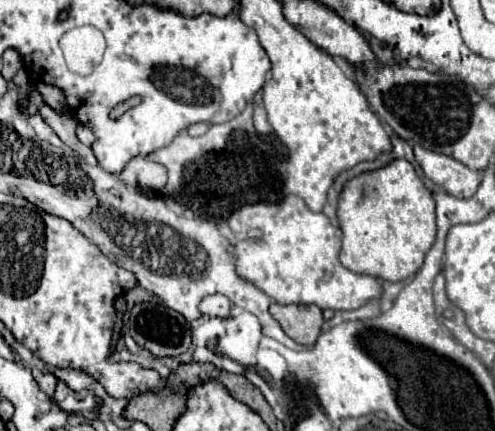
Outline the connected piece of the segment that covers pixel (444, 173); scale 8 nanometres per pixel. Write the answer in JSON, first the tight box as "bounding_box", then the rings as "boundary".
{"bounding_box":[413,146,479,198],"boundary":[[[413,146],[415,160],[421,164],[425,176],[441,186],[445,192],[457,198],[469,198],[479,188],[479,172],[467,168],[451,156],[425,150],[421,146]]]}

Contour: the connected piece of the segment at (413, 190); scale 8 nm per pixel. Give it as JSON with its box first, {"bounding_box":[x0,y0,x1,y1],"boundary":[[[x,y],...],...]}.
{"bounding_box":[337,160,435,282],"boundary":[[[393,160],[389,166],[377,170],[375,176],[351,180],[339,196],[337,216],[343,230],[341,264],[355,274],[367,274],[385,282],[401,282],[423,266],[423,258],[435,242],[435,202],[407,160]]]}

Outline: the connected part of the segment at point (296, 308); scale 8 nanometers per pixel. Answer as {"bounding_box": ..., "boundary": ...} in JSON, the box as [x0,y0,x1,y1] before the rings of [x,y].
{"bounding_box":[269,304,323,346],"boundary":[[[277,304],[269,308],[271,316],[281,324],[285,334],[301,346],[315,346],[315,340],[321,334],[323,316],[321,308],[315,304]]]}

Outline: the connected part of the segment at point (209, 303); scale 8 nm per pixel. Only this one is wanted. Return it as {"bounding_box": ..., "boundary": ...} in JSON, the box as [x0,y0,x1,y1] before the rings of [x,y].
{"bounding_box":[199,294,231,318],"boundary":[[[213,294],[213,296],[203,298],[203,302],[201,302],[199,310],[201,310],[201,314],[205,314],[205,316],[229,318],[229,312],[231,312],[231,302],[229,302],[229,298],[227,298],[227,296]]]}

